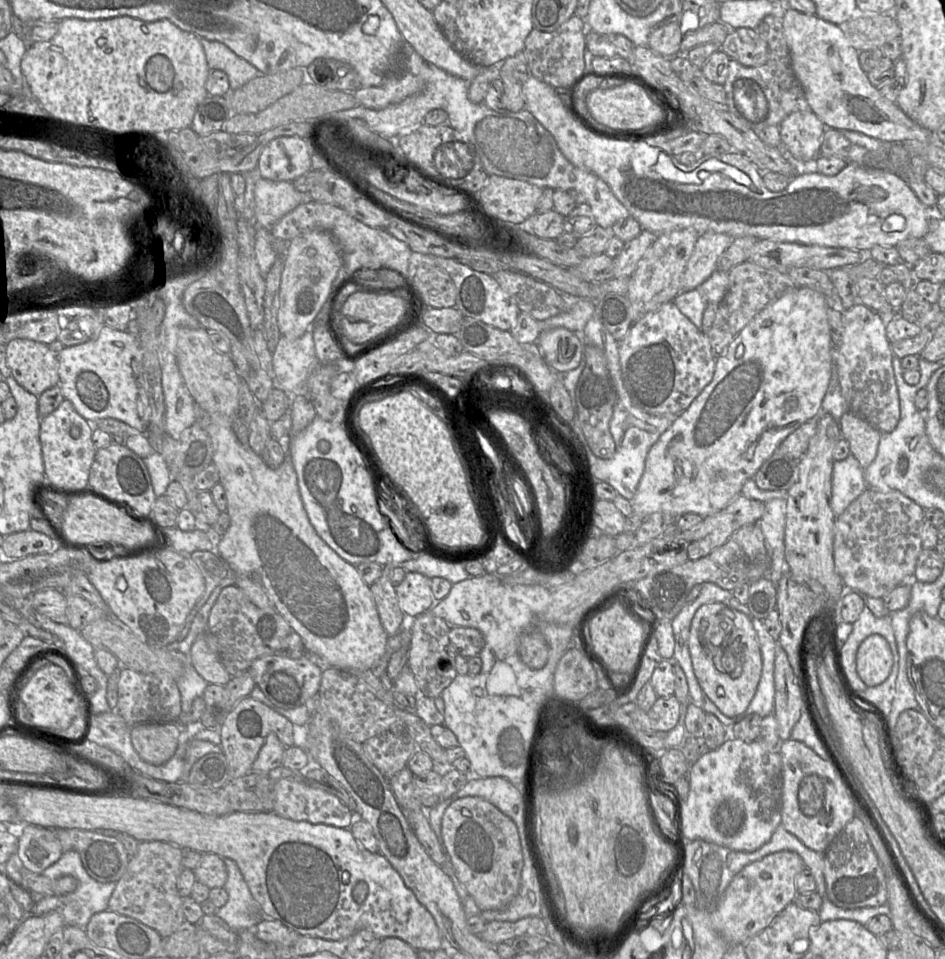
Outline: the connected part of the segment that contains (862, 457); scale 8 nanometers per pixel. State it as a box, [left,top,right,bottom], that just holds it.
[838,411,881,469]

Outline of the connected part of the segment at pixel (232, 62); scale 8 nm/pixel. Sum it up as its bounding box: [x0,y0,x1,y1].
[200,38,262,91]

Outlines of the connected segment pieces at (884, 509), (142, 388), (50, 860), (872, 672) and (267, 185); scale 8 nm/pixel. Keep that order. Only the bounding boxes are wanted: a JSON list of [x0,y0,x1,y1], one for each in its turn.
[[834,488,924,598],[59,326,151,434],[17,824,63,873],[856,634,893,687],[255,178,311,228]]

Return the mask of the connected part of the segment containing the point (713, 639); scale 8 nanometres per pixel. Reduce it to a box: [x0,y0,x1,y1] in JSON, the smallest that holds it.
[689,603,762,717]

